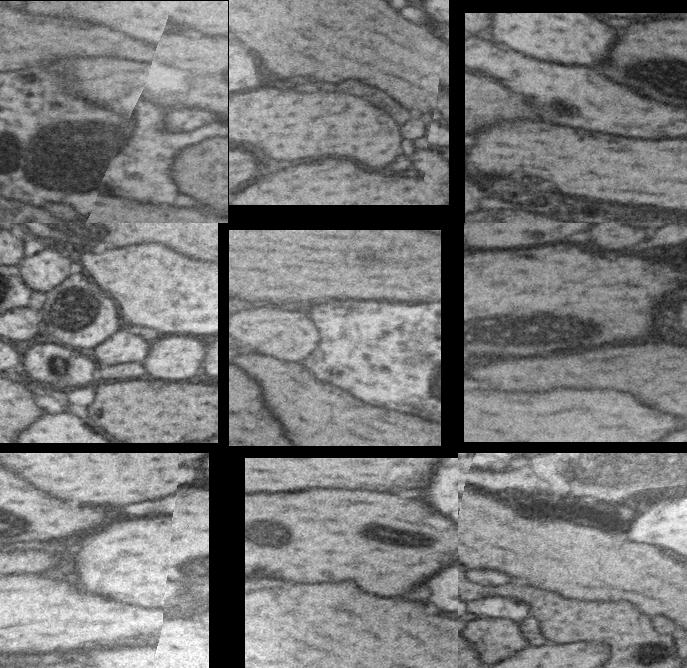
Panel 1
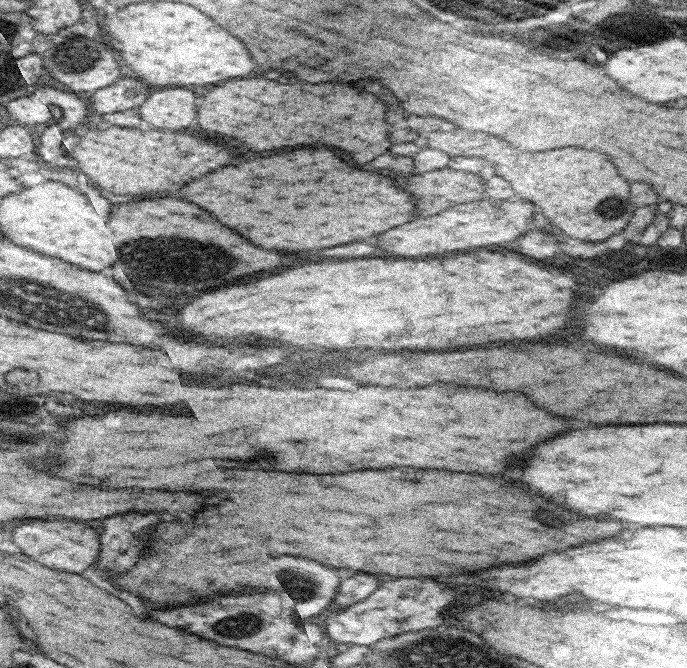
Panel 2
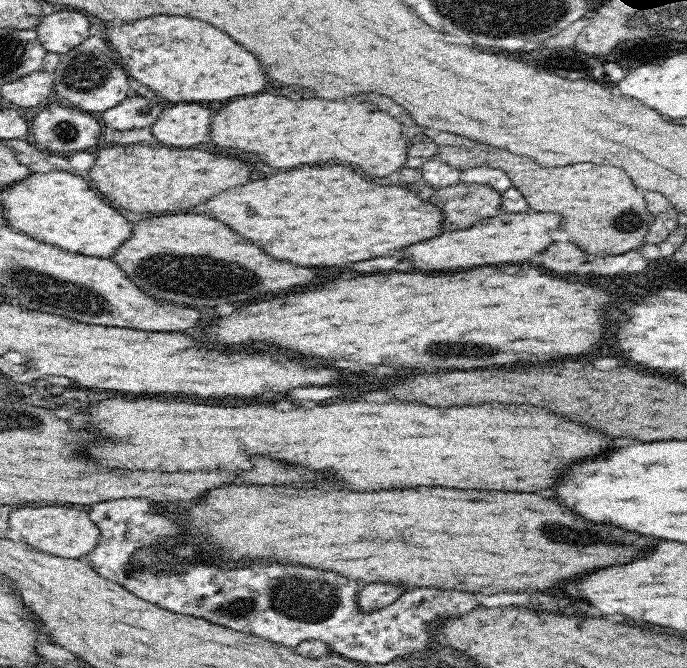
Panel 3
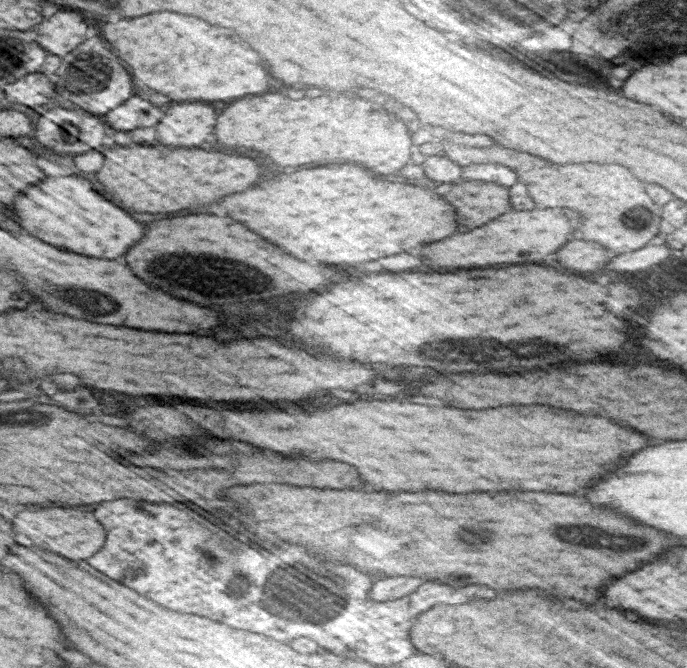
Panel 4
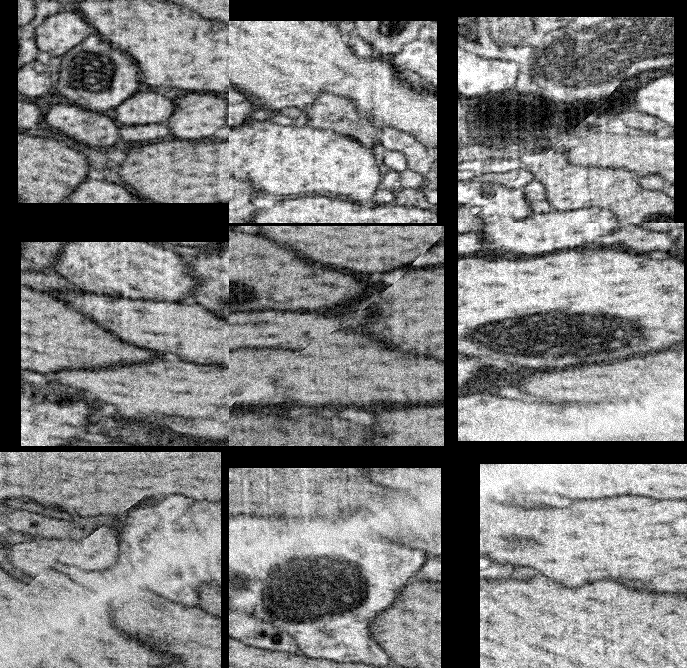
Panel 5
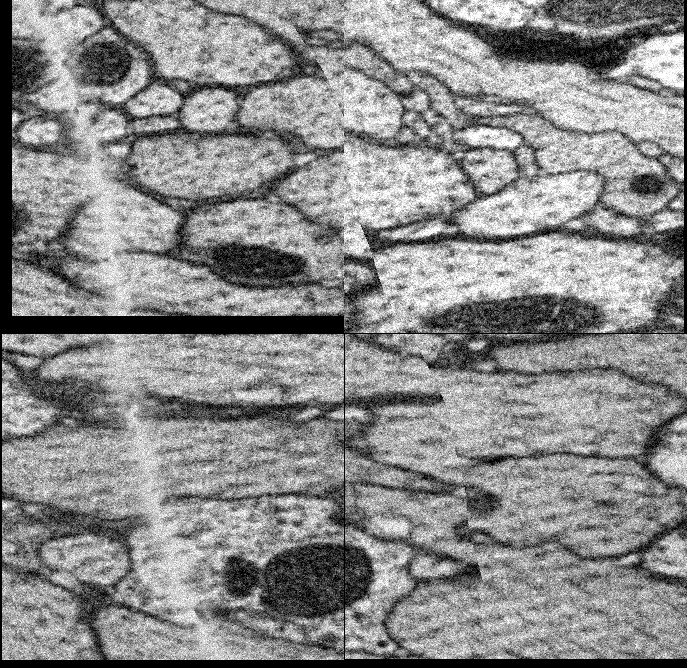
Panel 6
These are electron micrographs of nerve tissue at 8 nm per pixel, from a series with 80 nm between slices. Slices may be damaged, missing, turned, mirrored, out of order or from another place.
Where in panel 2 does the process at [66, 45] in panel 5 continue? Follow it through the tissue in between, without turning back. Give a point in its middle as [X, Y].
[51, 13]

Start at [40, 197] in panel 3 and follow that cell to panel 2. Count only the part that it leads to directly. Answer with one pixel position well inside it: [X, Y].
[52, 219]

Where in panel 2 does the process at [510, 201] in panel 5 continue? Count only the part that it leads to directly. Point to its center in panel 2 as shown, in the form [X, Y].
[436, 192]

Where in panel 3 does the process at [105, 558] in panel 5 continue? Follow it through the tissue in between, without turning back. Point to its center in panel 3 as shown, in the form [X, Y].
[61, 531]

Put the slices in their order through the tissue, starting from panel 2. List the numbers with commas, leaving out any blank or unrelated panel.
2, 3, 4, 1, 6, 5

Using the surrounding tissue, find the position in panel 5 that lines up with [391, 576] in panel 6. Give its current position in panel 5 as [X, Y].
[391, 589]

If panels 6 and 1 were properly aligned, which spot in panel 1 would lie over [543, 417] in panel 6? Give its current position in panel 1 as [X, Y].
[561, 436]

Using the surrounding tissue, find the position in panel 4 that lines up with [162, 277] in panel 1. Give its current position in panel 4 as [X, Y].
[178, 43]

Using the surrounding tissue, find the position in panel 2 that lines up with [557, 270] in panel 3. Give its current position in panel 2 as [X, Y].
[548, 253]

